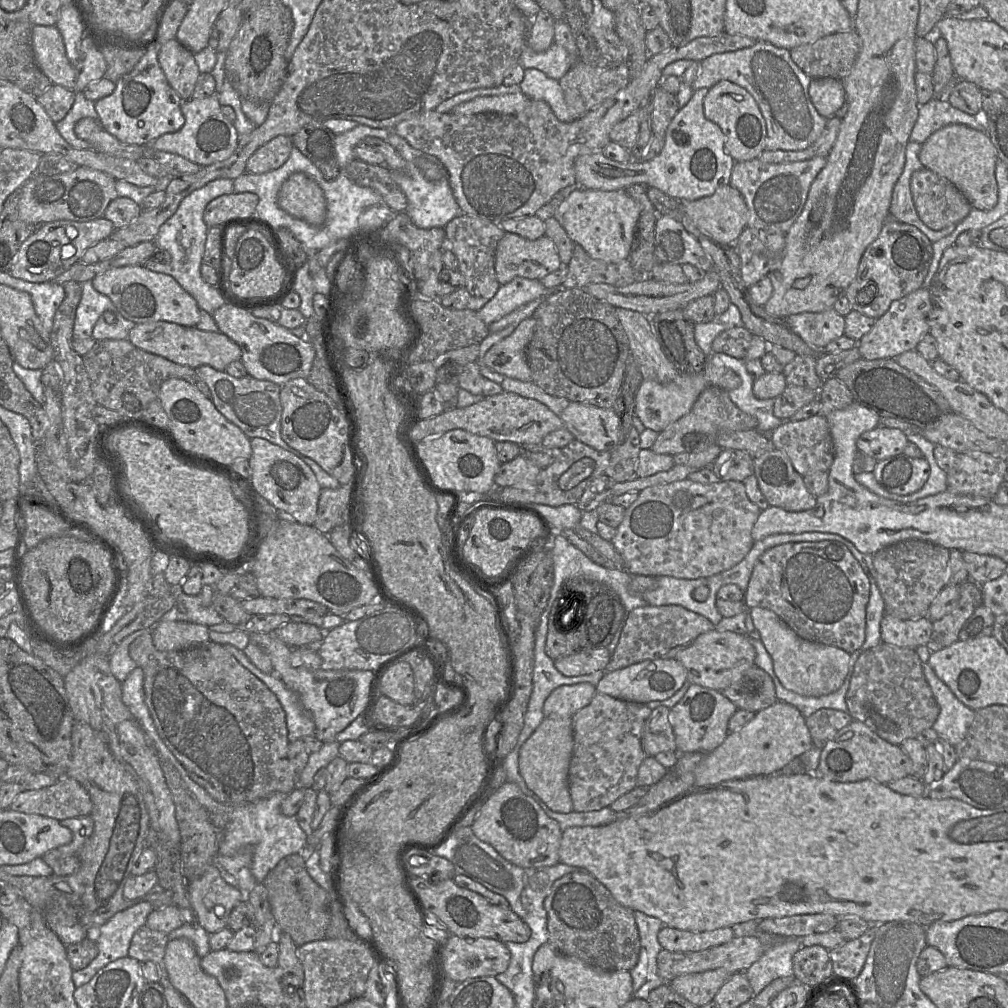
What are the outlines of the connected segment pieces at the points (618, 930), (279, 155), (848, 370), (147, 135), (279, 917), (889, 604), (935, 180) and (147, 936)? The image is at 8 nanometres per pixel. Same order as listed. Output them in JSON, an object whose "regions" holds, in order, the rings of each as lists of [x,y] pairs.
{"regions":[[[[584,868],[557,879],[544,900],[550,943],[558,953],[575,957],[601,971],[630,971],[638,962],[640,938],[633,910],[618,903],[610,891]]],[[[278,135],[272,138],[249,157],[246,171],[262,174],[279,168],[288,159],[292,147],[290,136]]],[[[860,358],[839,369],[835,378],[850,391],[853,403],[874,411],[879,417],[893,418],[920,429],[927,429],[953,413],[949,402],[936,387],[903,368],[893,358],[875,360]]],[[[157,44],[144,52],[142,58],[130,73],[117,80],[112,94],[95,102],[95,110],[99,116],[100,125],[119,141],[126,144],[148,145],[158,137],[176,132],[182,128],[185,123],[180,107],[182,100],[178,93],[170,86],[160,67]]],[[[301,853],[283,858],[263,881],[277,928],[290,935],[296,946],[326,938],[330,923],[328,913],[329,894],[309,875]]],[[[919,539],[901,541],[873,554],[876,582],[885,613],[902,620],[927,617],[930,605],[946,585],[949,557],[948,548]]],[[[925,167],[911,175],[910,190],[919,218],[932,230],[957,225],[972,210],[954,184]]],[[[141,926],[133,935],[128,956],[139,962],[152,961],[159,971],[159,982],[163,987],[170,986],[170,978],[165,966],[164,956],[168,943],[168,933]]]]}

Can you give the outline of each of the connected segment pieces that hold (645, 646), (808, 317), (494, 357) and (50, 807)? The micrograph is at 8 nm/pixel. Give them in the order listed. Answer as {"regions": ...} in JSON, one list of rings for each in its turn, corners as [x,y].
{"regions":[[[[646,605],[635,608],[626,615],[619,642],[603,671],[612,672],[645,660],[675,659],[699,635],[714,627],[707,618],[678,605]]],[[[833,308],[818,313],[793,314],[786,317],[785,322],[793,333],[820,351],[844,335],[845,317]]],[[[533,317],[521,321],[509,336],[488,349],[483,358],[484,364],[505,377],[523,382],[532,381],[526,348],[532,338],[534,327]]],[[[61,777],[49,787],[23,791],[9,807],[12,811],[36,814],[59,822],[88,816],[92,808],[89,793],[70,777]]]]}

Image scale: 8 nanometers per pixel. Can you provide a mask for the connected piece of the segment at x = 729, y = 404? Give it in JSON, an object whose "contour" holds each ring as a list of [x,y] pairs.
{"contour":[[[708,386],[698,397],[690,412],[658,434],[651,450],[657,454],[676,455],[700,452],[716,442],[719,431],[756,429],[757,419],[742,412],[729,398],[728,391]]]}

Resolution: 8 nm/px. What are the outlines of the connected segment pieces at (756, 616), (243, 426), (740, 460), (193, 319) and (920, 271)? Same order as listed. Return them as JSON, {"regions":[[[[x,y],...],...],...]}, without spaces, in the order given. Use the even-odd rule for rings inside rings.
{"regions":[[[[753,607],[747,610],[772,659],[774,672],[785,689],[801,696],[819,697],[833,693],[841,687],[848,672],[851,653],[836,646],[801,638],[769,609]]],[[[199,366],[197,375],[207,384],[212,402],[216,409],[231,423],[239,427],[250,439],[262,438],[292,453],[305,462],[313,471],[321,489],[338,488],[339,482],[326,473],[315,461],[290,447],[281,437],[282,405],[280,402],[281,386],[266,380],[258,380],[249,375],[237,379],[225,372],[216,371],[210,366]]],[[[722,449],[710,468],[719,481],[744,481],[753,474],[753,457],[742,450]]],[[[124,266],[97,275],[91,283],[99,293],[111,299],[124,318],[136,324],[165,321],[196,327],[200,321],[196,300],[170,275],[153,272],[143,266]]],[[[888,219],[876,239],[866,247],[861,256],[856,277],[844,292],[851,309],[877,319],[887,312],[894,300],[923,287],[933,257],[932,244],[917,227]],[[869,280],[875,282],[877,295],[870,304],[860,305],[856,302],[856,294]]]]}

